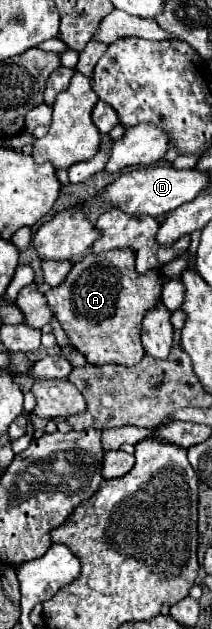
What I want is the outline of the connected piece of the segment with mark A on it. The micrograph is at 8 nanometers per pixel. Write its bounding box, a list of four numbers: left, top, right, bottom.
[45,248,163,366]

